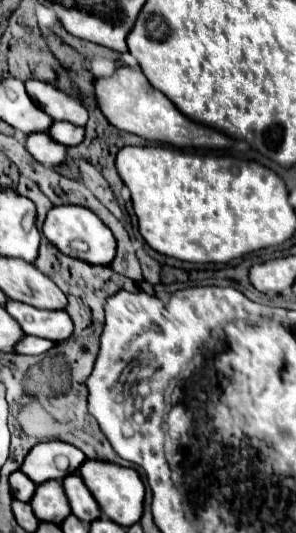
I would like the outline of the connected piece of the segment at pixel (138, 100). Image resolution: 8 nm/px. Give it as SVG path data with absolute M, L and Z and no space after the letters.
M127 66L117 68L111 76L107 78L97 78L95 80L95 94L97 94L97 104L105 118L121 130L133 132L141 138L155 140L155 142L167 142L177 148L211 148L211 150L223 150L231 148L235 140L221 130L215 130L205 124L197 124L195 120L189 120L163 92L155 90L145 74L141 70L133 70Z

